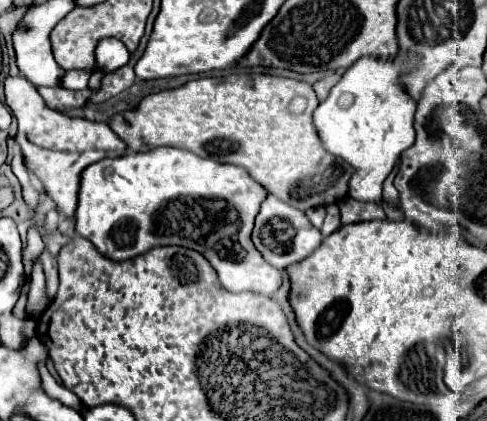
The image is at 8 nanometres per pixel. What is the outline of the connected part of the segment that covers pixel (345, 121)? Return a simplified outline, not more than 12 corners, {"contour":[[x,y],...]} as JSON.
{"contour":[[415,55],[359,59],[313,113],[323,149],[381,185],[415,141]]}

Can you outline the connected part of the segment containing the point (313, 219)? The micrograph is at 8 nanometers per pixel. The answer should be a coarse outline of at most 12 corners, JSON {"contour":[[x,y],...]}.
{"contour":[[325,206],[306,211],[309,221],[321,228],[325,215]]}

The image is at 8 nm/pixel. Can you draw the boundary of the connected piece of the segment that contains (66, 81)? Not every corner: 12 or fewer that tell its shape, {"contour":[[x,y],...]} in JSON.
{"contour":[[67,71],[63,85],[85,89],[91,71]]}

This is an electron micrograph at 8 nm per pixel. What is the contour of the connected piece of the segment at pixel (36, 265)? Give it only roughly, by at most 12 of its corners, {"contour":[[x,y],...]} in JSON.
{"contour":[[39,257],[33,259],[27,315],[47,307],[45,275]]}

